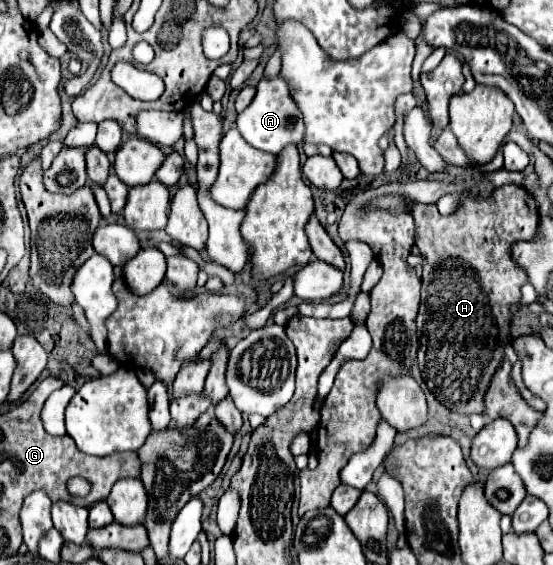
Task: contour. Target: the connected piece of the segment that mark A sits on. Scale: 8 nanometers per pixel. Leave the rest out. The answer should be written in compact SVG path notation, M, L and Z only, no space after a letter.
M277 76L277 78L261 78L259 92L253 98L253 102L237 116L237 130L241 132L243 140L251 144L253 148L265 150L269 154L279 154L287 144L301 144L305 124L301 118L301 112L297 110L297 104L291 100L289 84Z

